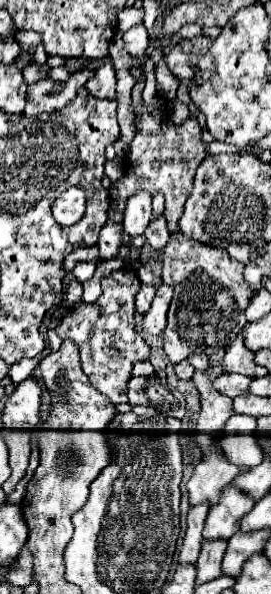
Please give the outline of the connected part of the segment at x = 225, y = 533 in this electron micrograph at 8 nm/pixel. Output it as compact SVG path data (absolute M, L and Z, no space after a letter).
M232 484L224 488L220 502L210 508L202 538L206 540L230 540L234 532L240 530L240 520L244 514L248 514L254 506L254 500L240 490L236 490Z

